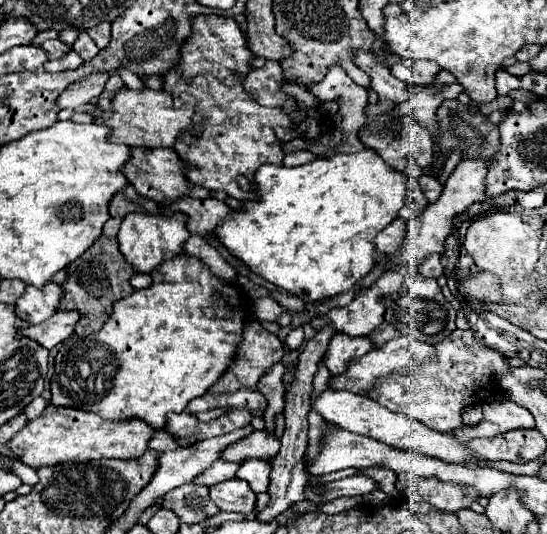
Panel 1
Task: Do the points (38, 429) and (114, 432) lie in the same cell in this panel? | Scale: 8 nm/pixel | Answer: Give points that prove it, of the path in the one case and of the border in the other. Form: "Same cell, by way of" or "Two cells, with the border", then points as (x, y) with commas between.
Same cell, by way of (76, 435)

